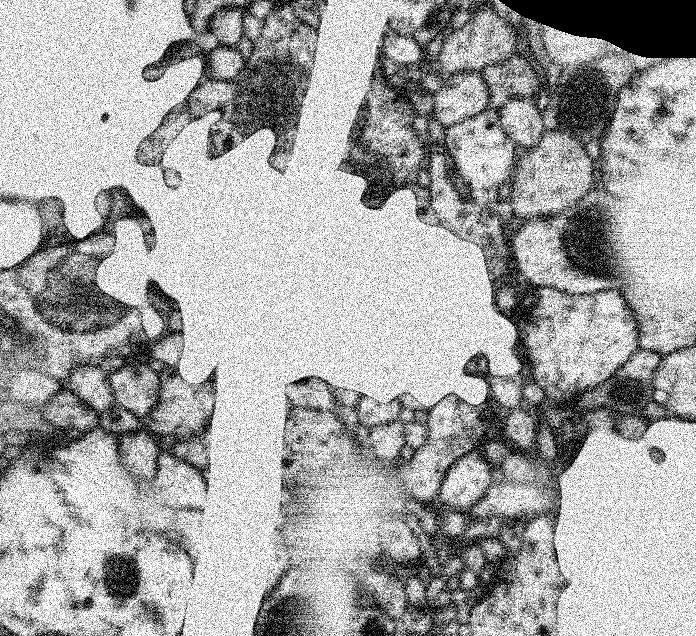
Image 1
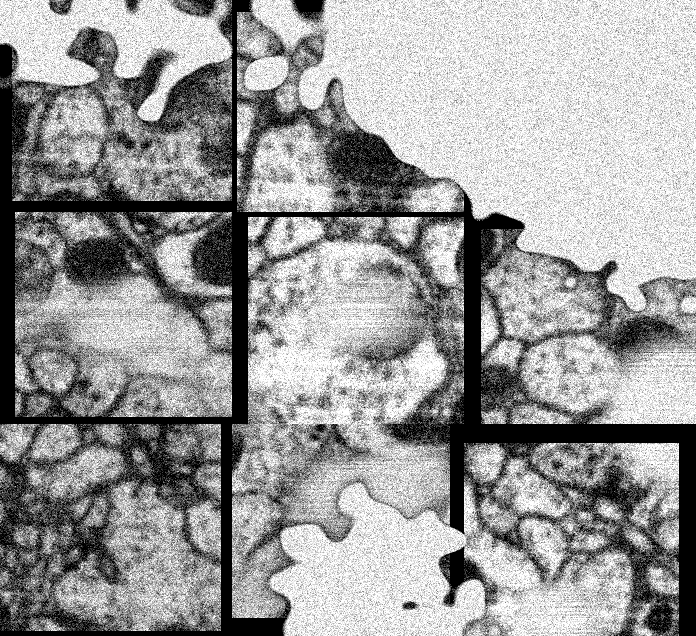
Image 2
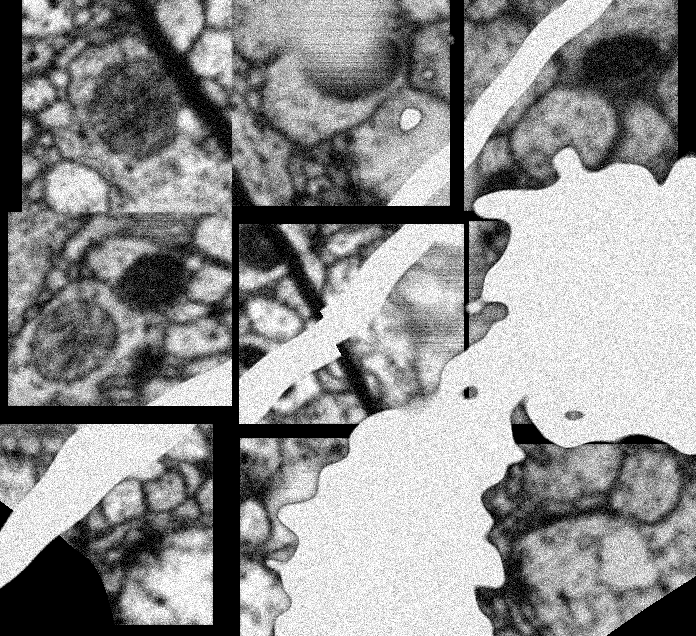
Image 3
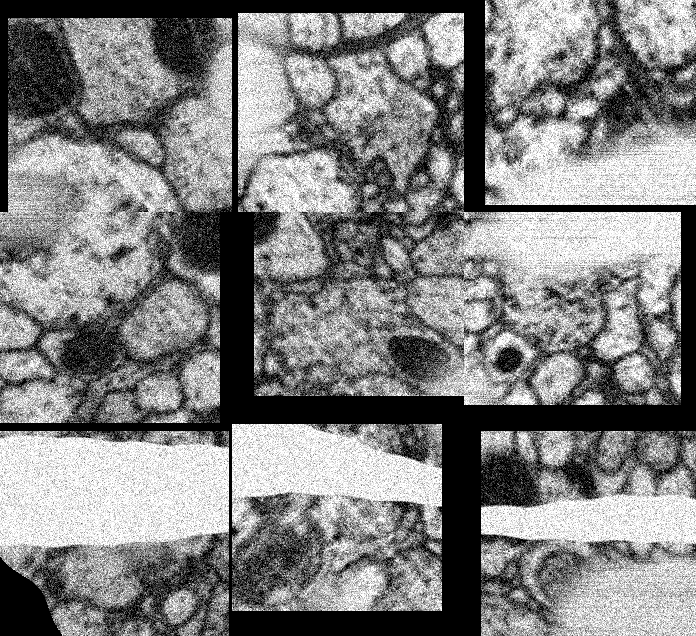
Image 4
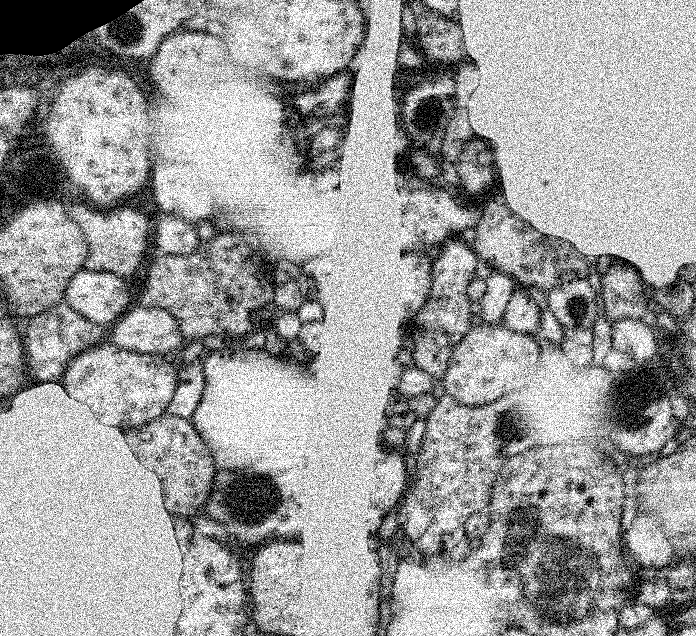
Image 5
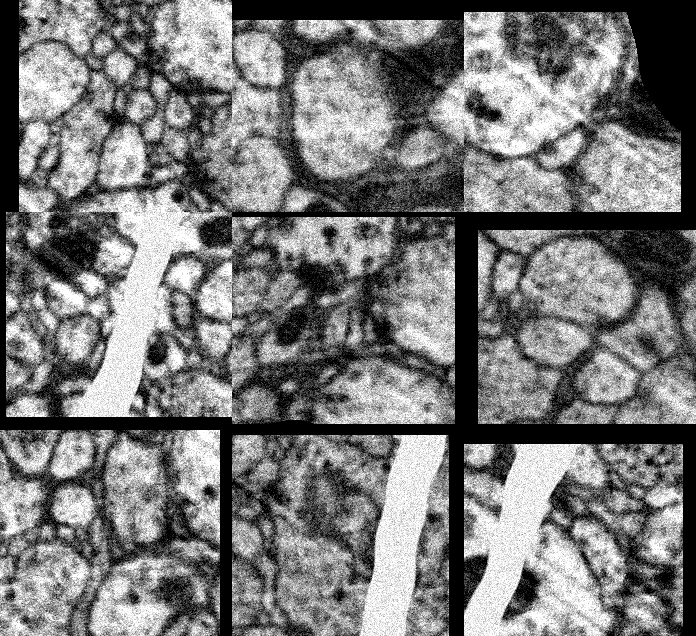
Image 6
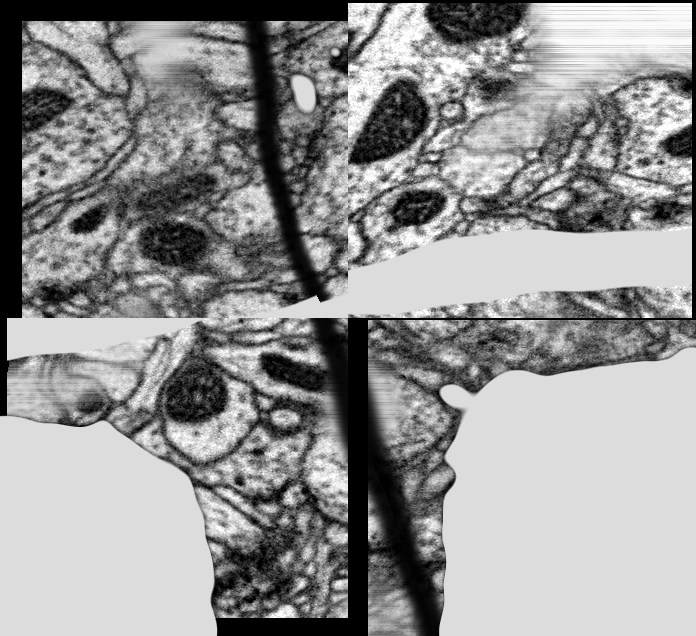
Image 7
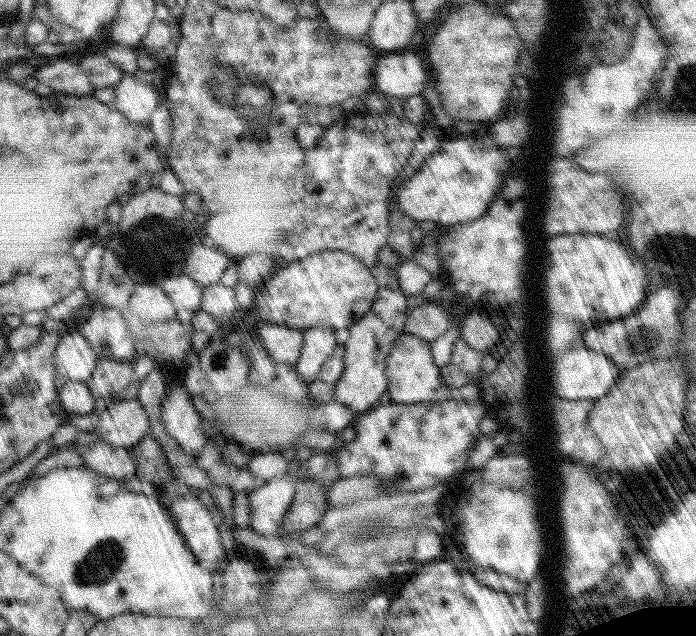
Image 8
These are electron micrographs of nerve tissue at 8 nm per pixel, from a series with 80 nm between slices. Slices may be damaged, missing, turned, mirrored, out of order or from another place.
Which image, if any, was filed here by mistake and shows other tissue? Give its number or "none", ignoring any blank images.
7

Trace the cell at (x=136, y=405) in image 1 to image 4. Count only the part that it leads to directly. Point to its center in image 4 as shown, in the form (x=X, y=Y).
(x=616, y=442)

